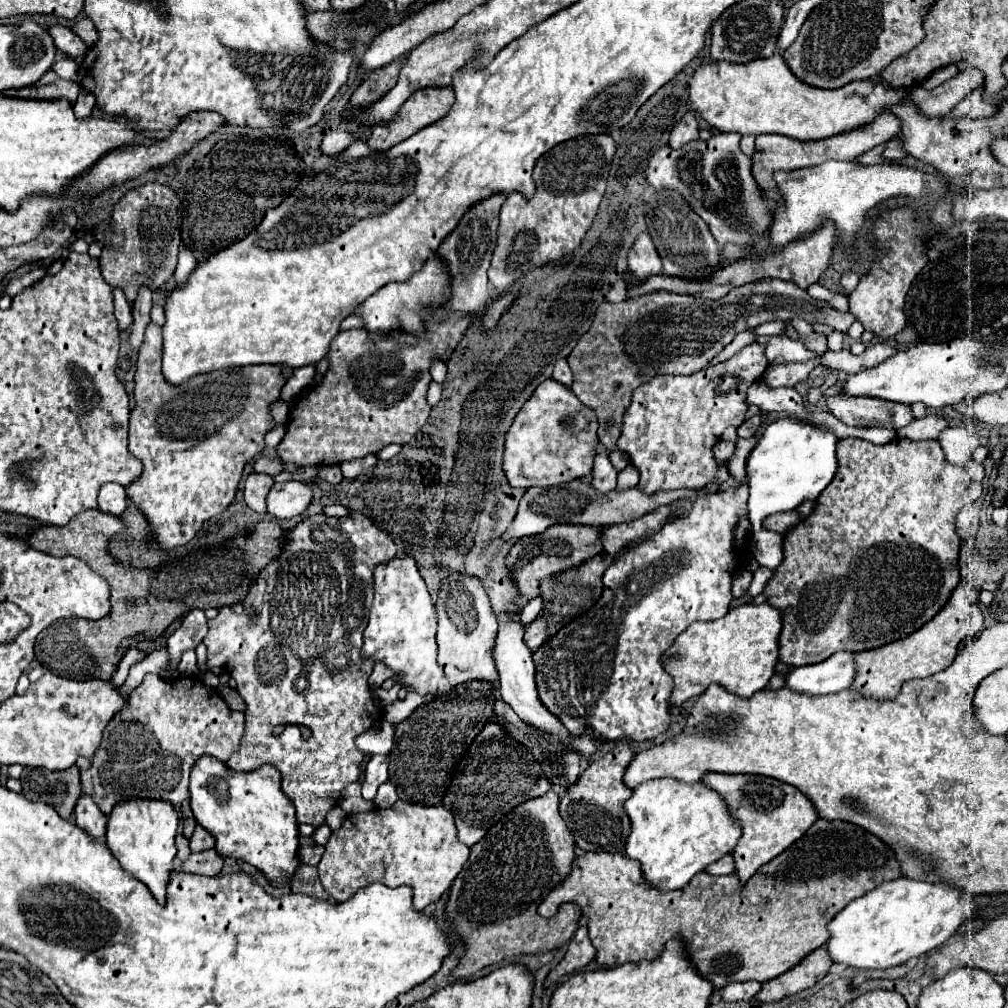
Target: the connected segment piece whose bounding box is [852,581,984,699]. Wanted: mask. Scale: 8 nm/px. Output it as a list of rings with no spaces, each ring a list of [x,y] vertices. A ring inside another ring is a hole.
[[[960,581],[958,589],[954,589],[948,605],[942,607],[938,617],[932,617],[926,627],[910,633],[894,641],[892,645],[882,645],[878,649],[856,653],[856,669],[858,675],[854,679],[852,689],[862,691],[866,697],[874,699],[892,699],[900,691],[904,681],[930,677],[948,665],[952,665],[958,645],[972,635],[978,635],[984,629],[984,615],[980,609],[980,587],[974,587],[972,581]]]

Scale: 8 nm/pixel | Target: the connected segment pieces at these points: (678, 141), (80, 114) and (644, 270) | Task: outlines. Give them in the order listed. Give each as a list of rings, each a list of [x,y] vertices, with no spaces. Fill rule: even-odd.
[[[688,113],[670,133],[670,147],[678,149],[688,141],[698,139],[698,121],[694,117],[694,113]]]
[[[80,89],[80,95],[78,95],[78,101],[74,103],[74,113],[78,119],[86,119],[90,117],[92,109],[96,105],[96,97],[92,93],[88,93],[86,89]]]
[[[642,233],[634,247],[628,253],[628,271],[634,273],[640,281],[646,281],[652,275],[660,275],[662,273],[662,263],[660,257],[654,249],[654,243],[650,241],[648,233]]]

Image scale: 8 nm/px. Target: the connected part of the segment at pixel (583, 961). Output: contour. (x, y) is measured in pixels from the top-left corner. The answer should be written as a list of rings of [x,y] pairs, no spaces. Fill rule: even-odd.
[[[582,925],[578,927],[574,939],[570,941],[566,951],[566,961],[562,961],[562,965],[572,965],[572,973],[574,973],[586,967],[590,961],[594,961],[594,957],[596,957],[596,949],[588,939],[588,927]]]

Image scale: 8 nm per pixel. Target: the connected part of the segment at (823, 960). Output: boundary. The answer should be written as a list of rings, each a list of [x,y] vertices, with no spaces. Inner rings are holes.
[[[820,947],[814,953],[810,953],[810,957],[806,957],[806,961],[802,961],[800,965],[790,969],[790,973],[782,973],[782,977],[776,977],[774,981],[766,981],[762,985],[762,989],[758,991],[756,999],[772,1003],[772,1001],[780,1001],[788,995],[800,993],[800,991],[812,987],[824,975],[828,975],[832,965],[834,965],[834,961],[830,959],[826,947]]]

